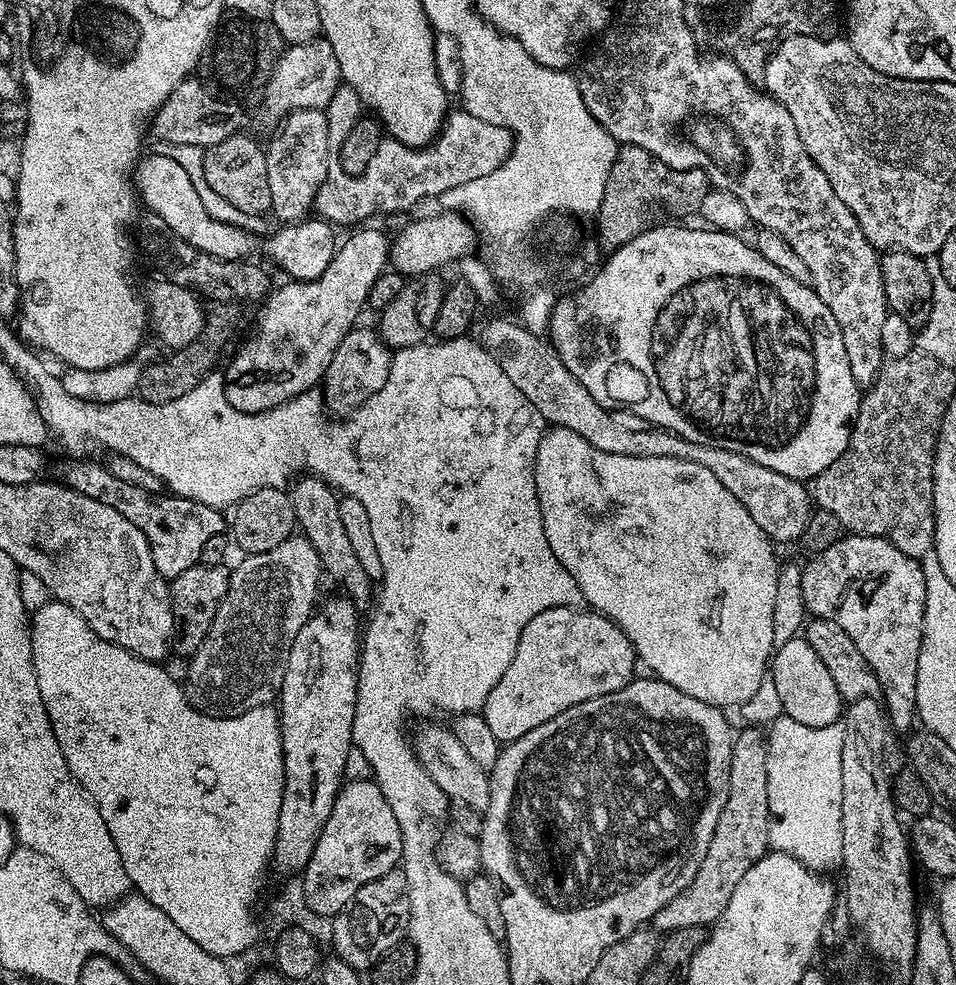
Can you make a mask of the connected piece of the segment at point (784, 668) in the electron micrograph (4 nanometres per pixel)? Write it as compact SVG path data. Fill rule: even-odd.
M803 638L782 644L775 649L770 661L770 684L776 687L776 696L780 699L779 711L789 716L795 724L811 728L837 723L842 716L838 686L834 686L834 678L830 678L830 670L826 670L822 658L814 654L814 646Z

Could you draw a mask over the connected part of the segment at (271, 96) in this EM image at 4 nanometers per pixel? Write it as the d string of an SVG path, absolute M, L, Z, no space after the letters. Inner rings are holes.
M317 38L305 44L289 44L283 49L280 61L264 88L264 104L268 112L277 118L283 118L298 108L327 109L330 98L342 87L338 58L334 58L334 46L323 38Z

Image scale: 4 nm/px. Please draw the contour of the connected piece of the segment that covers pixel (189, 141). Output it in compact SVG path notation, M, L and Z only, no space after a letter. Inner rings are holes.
M189 78L182 81L175 90L162 102L158 111L153 112L150 121L150 132L169 146L194 146L206 149L226 138L237 135L244 124L244 116L236 104L223 100L203 79Z

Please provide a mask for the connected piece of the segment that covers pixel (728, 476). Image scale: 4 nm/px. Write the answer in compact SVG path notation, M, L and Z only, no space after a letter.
M515 319L512 320L488 320L484 325L481 323L479 325L481 328L478 343L496 359L502 374L506 374L506 378L510 378L510 382L514 382L514 386L518 386L518 390L522 390L522 394L526 394L526 398L530 398L530 407L532 407L533 412L540 415L541 421L559 428L574 430L592 446L605 450L607 453L626 454L627 457L674 457L682 458L684 461L697 462L710 470L722 482L722 486L734 494L738 502L742 502L742 506L749 511L754 522L762 527L769 540L776 544L799 541L812 513L812 496L803 481L788 478L784 474L770 470L769 467L760 466L752 459L748 459L737 452L722 447L714 447L712 444L690 442L668 429L651 426L646 430L629 431L627 428L616 426L612 422L613 413L596 402L591 397L590 392L574 378L570 370L566 370L566 366L558 358L556 349L552 347L551 343L542 339L537 333L529 331Z

